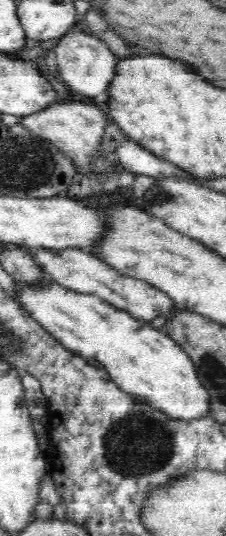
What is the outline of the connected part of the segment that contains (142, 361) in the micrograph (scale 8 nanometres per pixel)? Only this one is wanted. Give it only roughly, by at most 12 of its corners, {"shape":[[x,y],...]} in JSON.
{"shape":[[55,282],[28,313],[120,390],[173,419],[210,395],[170,335]]}

